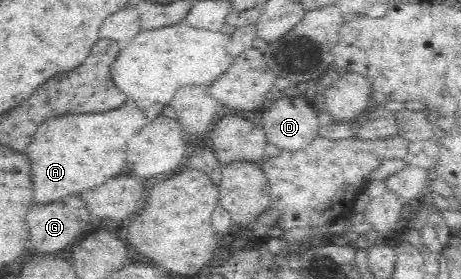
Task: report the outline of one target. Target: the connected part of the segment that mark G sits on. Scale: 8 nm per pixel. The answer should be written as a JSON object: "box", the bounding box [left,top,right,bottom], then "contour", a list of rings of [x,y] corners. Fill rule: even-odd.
{"box":[27,197,91,253],"contour":[[[65,197],[53,205],[33,205],[27,213],[33,247],[41,253],[57,253],[89,229],[91,215],[79,197]]]}

